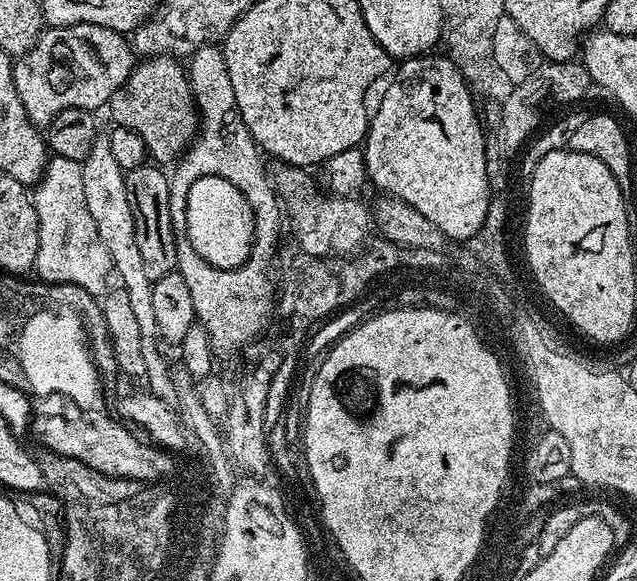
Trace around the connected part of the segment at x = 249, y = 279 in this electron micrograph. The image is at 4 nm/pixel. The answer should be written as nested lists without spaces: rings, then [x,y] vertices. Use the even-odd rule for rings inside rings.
[[[212,43],[197,48],[188,58],[188,75],[194,102],[198,105],[200,123],[194,139],[190,141],[186,151],[173,165],[174,173],[171,171],[168,176],[170,181],[170,225],[174,231],[174,245],[176,246],[176,271],[184,278],[184,283],[192,294],[192,306],[197,323],[208,334],[211,349],[215,353],[234,352],[237,348],[248,347],[265,330],[270,316],[272,320],[276,312],[276,292],[274,296],[274,284],[270,281],[270,263],[274,260],[274,247],[278,244],[278,204],[280,205],[280,200],[271,185],[267,169],[262,169],[263,153],[236,106],[236,93],[232,90],[232,78],[228,78],[228,62],[224,62],[221,47],[217,43]],[[205,176],[215,176],[232,182],[251,207],[254,219],[254,240],[251,242],[250,256],[239,268],[217,269],[216,266],[210,265],[193,249],[192,242],[189,241],[186,233],[185,206],[188,190],[197,179]]]

